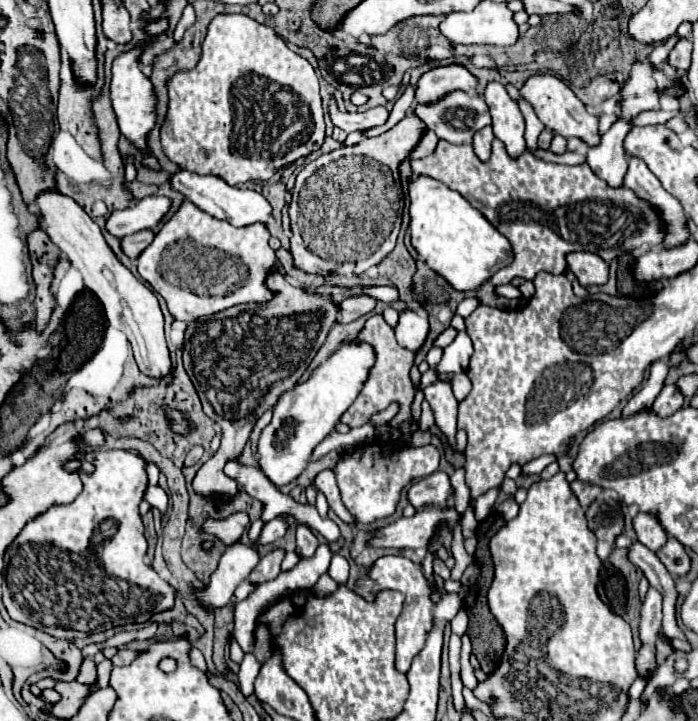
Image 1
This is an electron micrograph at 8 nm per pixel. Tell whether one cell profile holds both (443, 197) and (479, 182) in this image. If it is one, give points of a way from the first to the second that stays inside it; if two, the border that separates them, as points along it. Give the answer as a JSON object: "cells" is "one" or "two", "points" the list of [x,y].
{"cells":"two","points":[[414,176],[428,176],[443,182],[451,190],[456,190],[477,210],[480,210],[483,216],[501,233]]}

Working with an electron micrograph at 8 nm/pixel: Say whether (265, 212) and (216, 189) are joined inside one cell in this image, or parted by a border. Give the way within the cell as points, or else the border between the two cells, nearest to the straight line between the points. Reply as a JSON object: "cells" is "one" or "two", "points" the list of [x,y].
{"cells":"one","points":[[241,199]]}

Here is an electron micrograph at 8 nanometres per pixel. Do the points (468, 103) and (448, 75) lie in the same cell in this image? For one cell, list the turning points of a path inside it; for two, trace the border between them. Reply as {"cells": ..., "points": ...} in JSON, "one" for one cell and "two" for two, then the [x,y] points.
{"cells":"two","points":[[413,106],[439,102],[440,99],[443,99],[452,91],[463,91],[467,92],[467,94],[478,93]]}

